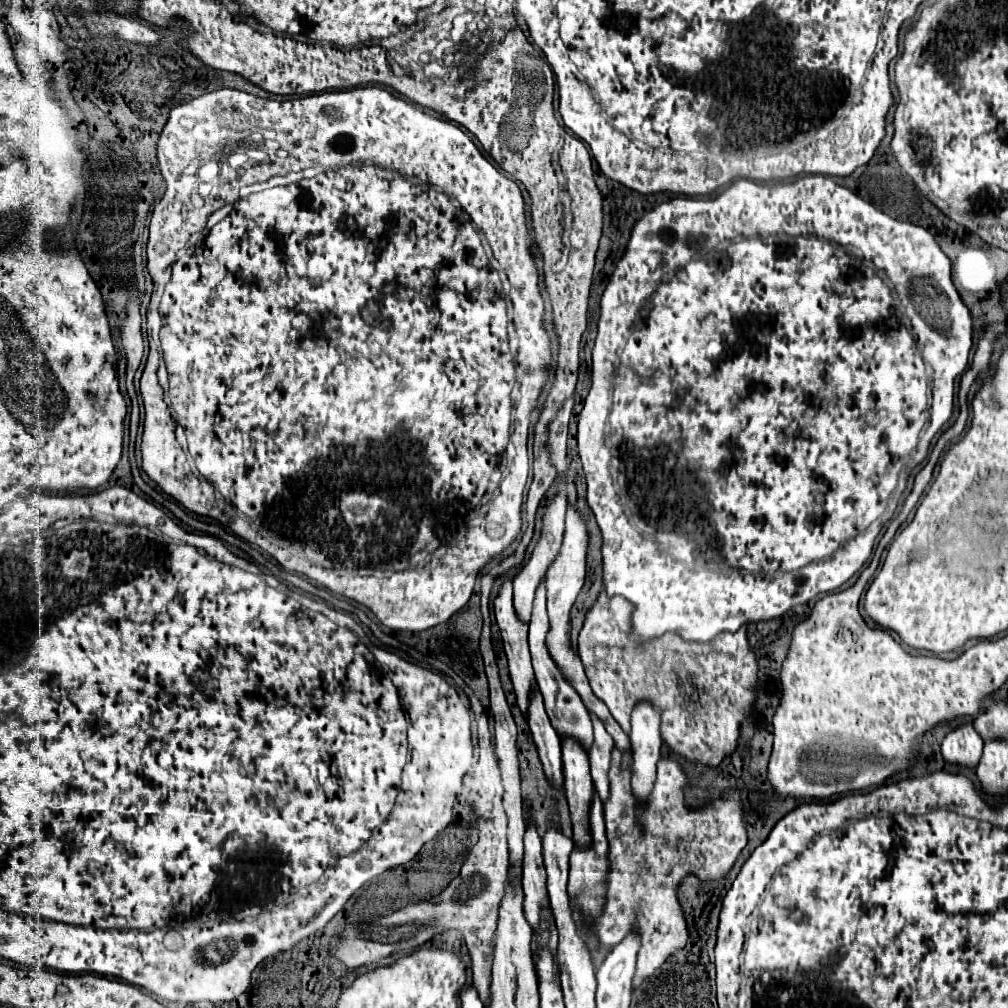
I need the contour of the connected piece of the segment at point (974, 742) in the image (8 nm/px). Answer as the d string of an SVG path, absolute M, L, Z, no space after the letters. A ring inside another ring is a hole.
M971 724L957 728L949 736L945 736L941 744L941 754L947 764L957 764L965 768L975 768L979 764L983 752L983 740L975 732Z

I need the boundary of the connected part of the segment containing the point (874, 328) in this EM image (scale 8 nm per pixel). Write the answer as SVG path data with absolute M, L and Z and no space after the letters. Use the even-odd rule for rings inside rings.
M821 174L803 176L789 184L757 184L751 180L737 180L711 200L675 198L663 202L635 224L629 242L631 248L627 248L625 256L619 260L601 298L603 320L599 320L599 334L592 349L592 384L579 414L577 442L587 478L587 502L603 532L605 592L609 596L621 594L635 604L631 636L643 642L675 630L685 640L709 642L719 632L737 632L743 624L777 618L795 604L807 604L819 594L833 592L857 570L861 570L872 555L875 540L884 524L893 518L911 471L927 456L927 448L935 432L951 418L953 386L955 378L961 376L969 364L973 324L967 306L951 282L951 260L923 226L889 218L849 188L843 188L829 176ZM839 244L861 260L841 260L843 252ZM931 382L935 382L935 422L929 414ZM635 474L639 474L635 482L637 492L639 486L643 492L637 500L629 496L629 488L625 484L619 484L621 478Z

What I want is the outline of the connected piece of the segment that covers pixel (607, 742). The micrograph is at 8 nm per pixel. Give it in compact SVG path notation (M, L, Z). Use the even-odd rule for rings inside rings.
M595 720L595 740L593 740L593 746L589 748L589 762L591 762L593 784L595 784L595 790L601 798L601 802L605 802L609 798L607 772L609 772L609 766L611 766L611 750L613 750L611 736L603 728L603 724L599 724Z

